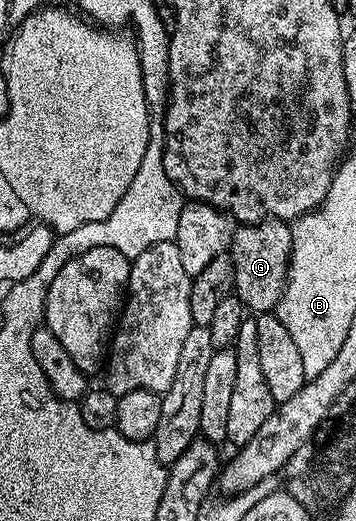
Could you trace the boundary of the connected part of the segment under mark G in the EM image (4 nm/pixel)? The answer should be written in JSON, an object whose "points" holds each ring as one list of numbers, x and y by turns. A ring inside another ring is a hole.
{"points":[[265,216,255,219,250,223,238,226,239,230,232,232,229,237,229,252,231,262,235,268,234,296,243,304,244,310,252,314,272,312,279,304,279,296,283,293,283,287,287,283,287,264,291,262,291,225,280,221,278,217]]}

